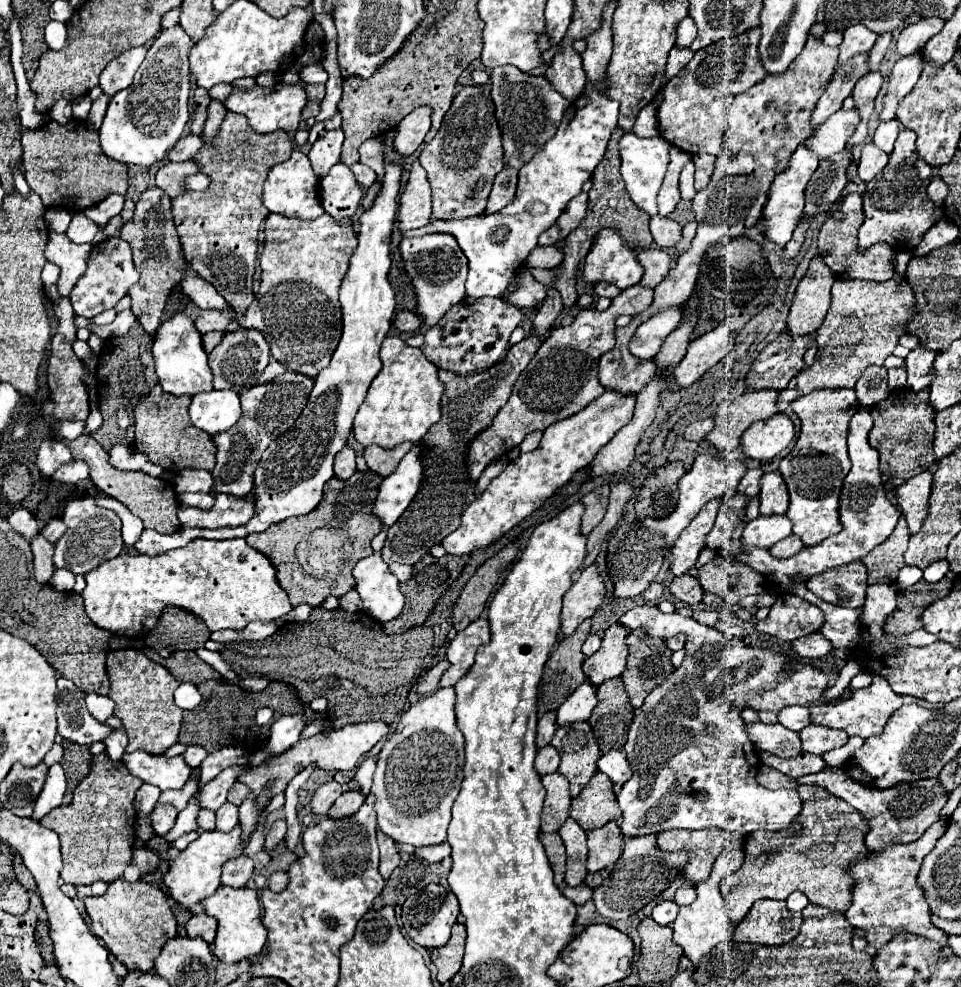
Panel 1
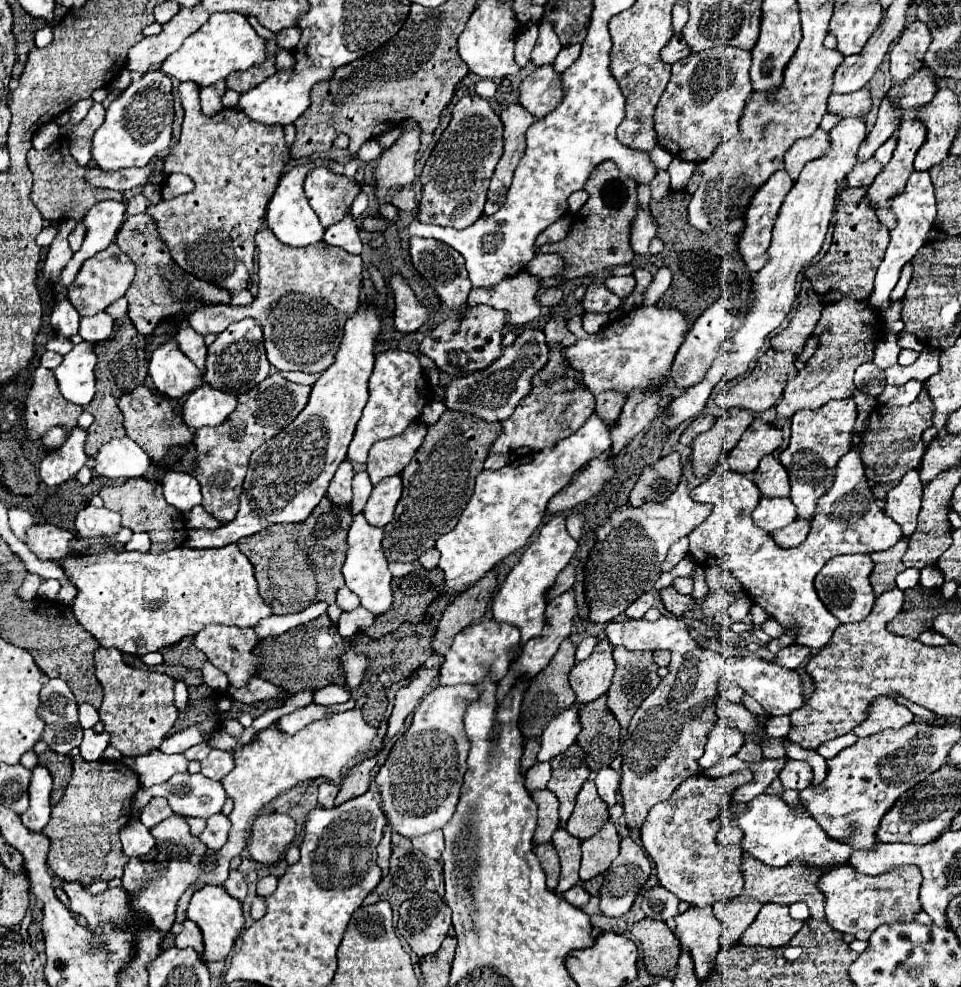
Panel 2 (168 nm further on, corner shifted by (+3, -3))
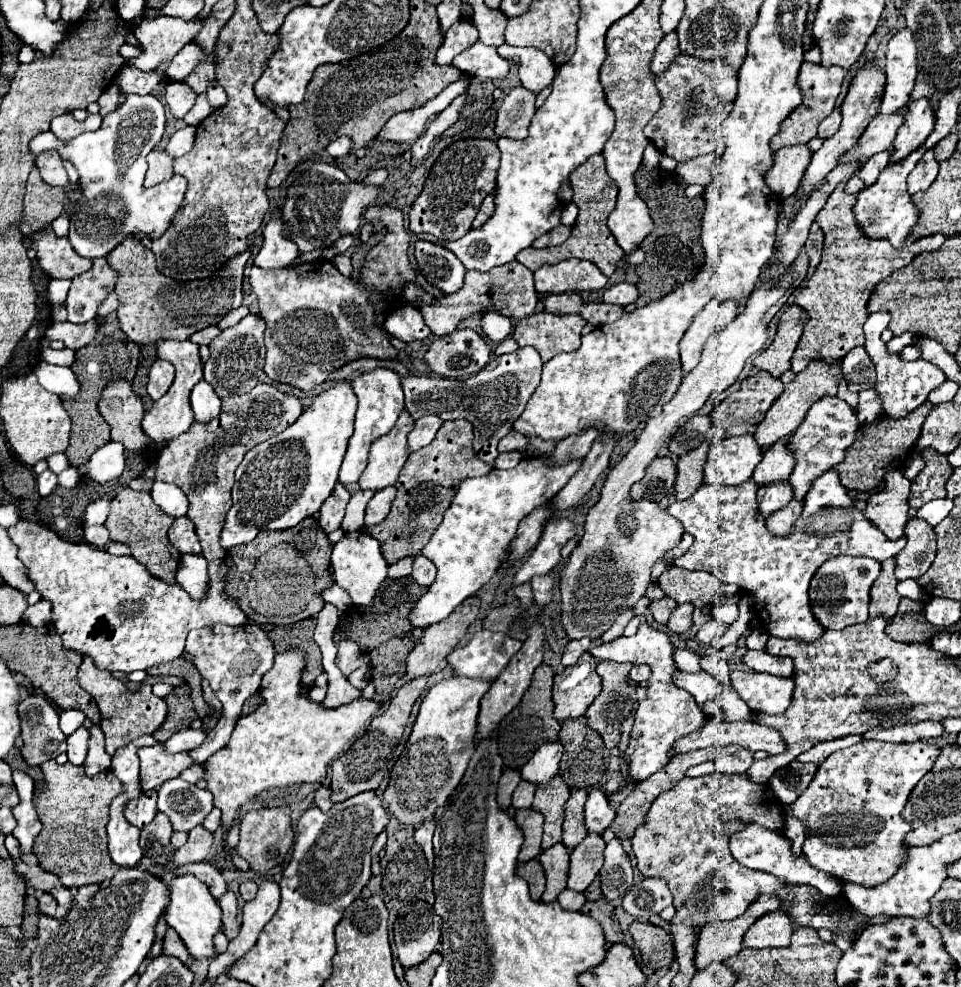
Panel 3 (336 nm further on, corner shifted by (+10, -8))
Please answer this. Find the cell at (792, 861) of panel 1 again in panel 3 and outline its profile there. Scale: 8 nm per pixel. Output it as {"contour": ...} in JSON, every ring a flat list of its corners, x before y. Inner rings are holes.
{"contour":[[758,897,758,901,754,901,754,905,750,905,742,917,706,925,696,943,696,967,706,969,712,961,726,961,740,953,744,933,750,929,750,925,754,925,762,915,780,909,780,905,782,903,774,897]]}

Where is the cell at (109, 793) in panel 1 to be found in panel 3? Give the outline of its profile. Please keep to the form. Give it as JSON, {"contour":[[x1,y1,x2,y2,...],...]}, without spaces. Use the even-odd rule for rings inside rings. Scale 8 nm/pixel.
{"contour":[[46,761,40,769,44,775,44,787,38,789,34,797,34,807,42,823,42,831,34,843,40,867,54,873,68,889,110,881,116,875,118,865,110,861,106,849,106,823,108,807,122,789,120,779,112,771,88,777,82,765,76,767,72,763,58,765,56,761]]}

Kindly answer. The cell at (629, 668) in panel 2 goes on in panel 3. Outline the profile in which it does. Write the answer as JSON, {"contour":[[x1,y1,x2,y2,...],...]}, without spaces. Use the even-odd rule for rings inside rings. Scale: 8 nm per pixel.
{"contour":[[600,661,596,665,596,673,602,679,602,691,600,695,594,699,594,703,588,707,586,711,586,721,588,727,594,729,596,733,602,735,604,747,606,749,614,749,618,739,620,739,620,727,624,723,624,719,632,713,632,703,636,701,636,689,628,683,628,673,630,673,632,665,630,663,612,663,612,661]]}

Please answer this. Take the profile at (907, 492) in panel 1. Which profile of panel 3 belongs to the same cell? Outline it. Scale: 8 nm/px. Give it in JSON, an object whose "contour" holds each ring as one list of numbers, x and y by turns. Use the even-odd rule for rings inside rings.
{"contour":[[890,471,884,477,886,487,866,501,864,515,870,523,874,523,890,541,904,535,904,527,908,523,908,493,910,481,902,471]]}

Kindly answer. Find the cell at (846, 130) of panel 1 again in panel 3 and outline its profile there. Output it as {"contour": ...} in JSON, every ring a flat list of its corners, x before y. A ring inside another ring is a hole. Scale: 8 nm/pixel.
{"contour":[[794,145,794,147,782,147,774,153,774,165,766,173,764,181,776,193,778,197,792,195,800,179,806,171,806,165,810,163,810,149,806,145]]}

